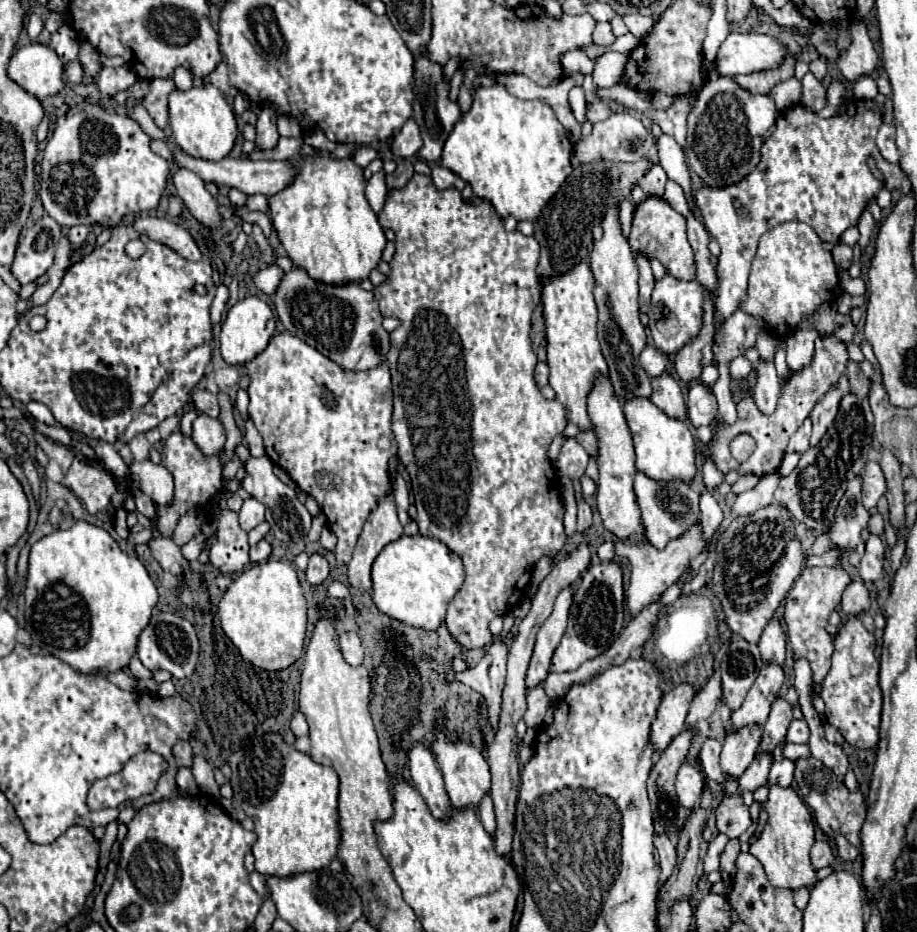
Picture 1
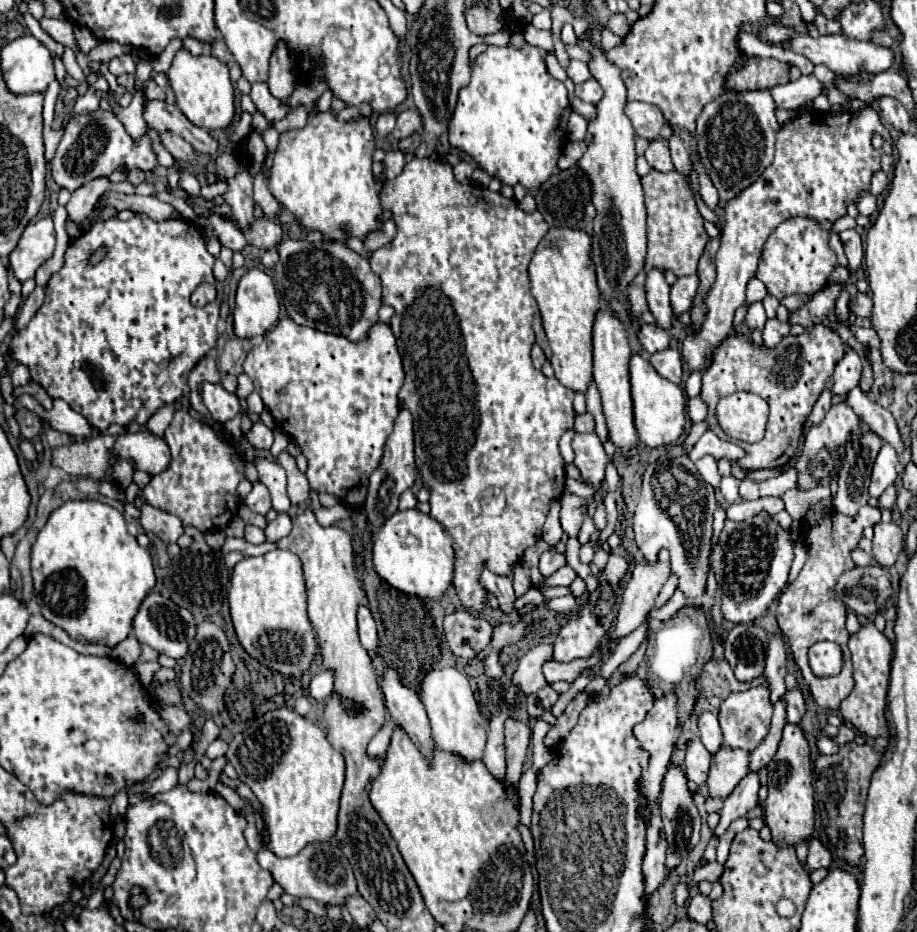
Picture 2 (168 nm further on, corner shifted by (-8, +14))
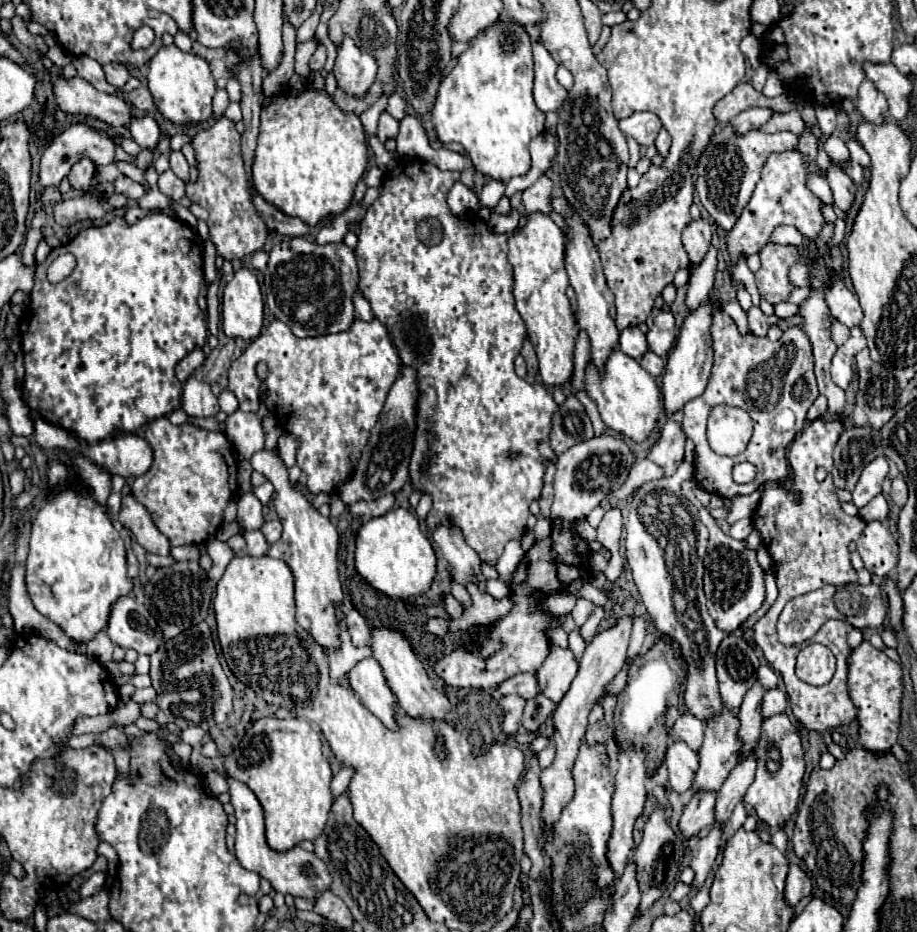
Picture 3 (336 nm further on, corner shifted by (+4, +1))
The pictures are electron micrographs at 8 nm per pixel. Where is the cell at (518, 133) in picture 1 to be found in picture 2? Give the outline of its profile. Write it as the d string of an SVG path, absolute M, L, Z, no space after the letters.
M511 44L507 46L487 46L487 50L483 54L479 54L475 60L473 60L473 66L471 66L471 82L459 90L459 100L457 100L457 106L455 106L455 112L453 112L453 118L449 122L449 142L453 148L469 154L489 176L493 178L499 178L503 184L509 184L509 186L515 186L515 184L523 184L527 190L531 188L537 188L539 184L543 184L543 180L547 180L549 176L553 176L555 172L559 172L557 168L557 160L561 156L561 148L563 148L563 142L567 140L567 116L571 114L571 106L569 106L569 96L567 96L567 88L563 82L551 78L551 74L547 72L547 66L545 66L545 50L541 50L539 46L531 46L531 44L523 44L521 48L513 48Z

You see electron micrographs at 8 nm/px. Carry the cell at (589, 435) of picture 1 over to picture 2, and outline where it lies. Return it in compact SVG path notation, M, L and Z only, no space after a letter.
M589 412L575 416L575 426L573 426L573 430L575 430L575 432L593 432L593 430L595 430L595 420L593 420L593 416L591 416Z

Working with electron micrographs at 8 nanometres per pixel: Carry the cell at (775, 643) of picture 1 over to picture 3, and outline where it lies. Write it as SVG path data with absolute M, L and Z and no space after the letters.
M757 681L745 695L743 705L739 709L739 719L741 719L741 727L739 727L739 737L743 737L745 747L741 757L745 757L759 741L759 725L763 723L761 717L761 705L763 705L763 693L765 687L761 685L761 681Z

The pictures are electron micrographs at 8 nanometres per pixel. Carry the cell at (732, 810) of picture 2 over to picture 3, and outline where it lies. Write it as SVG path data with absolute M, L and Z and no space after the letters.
M713 825L709 835L705 839L699 839L697 845L691 849L691 869L695 871L693 889L699 889L703 885L703 881L707 879L707 873L709 873L711 865L715 863L715 857L717 857L719 845L721 845L721 835L723 835L723 829L715 829L715 825Z

